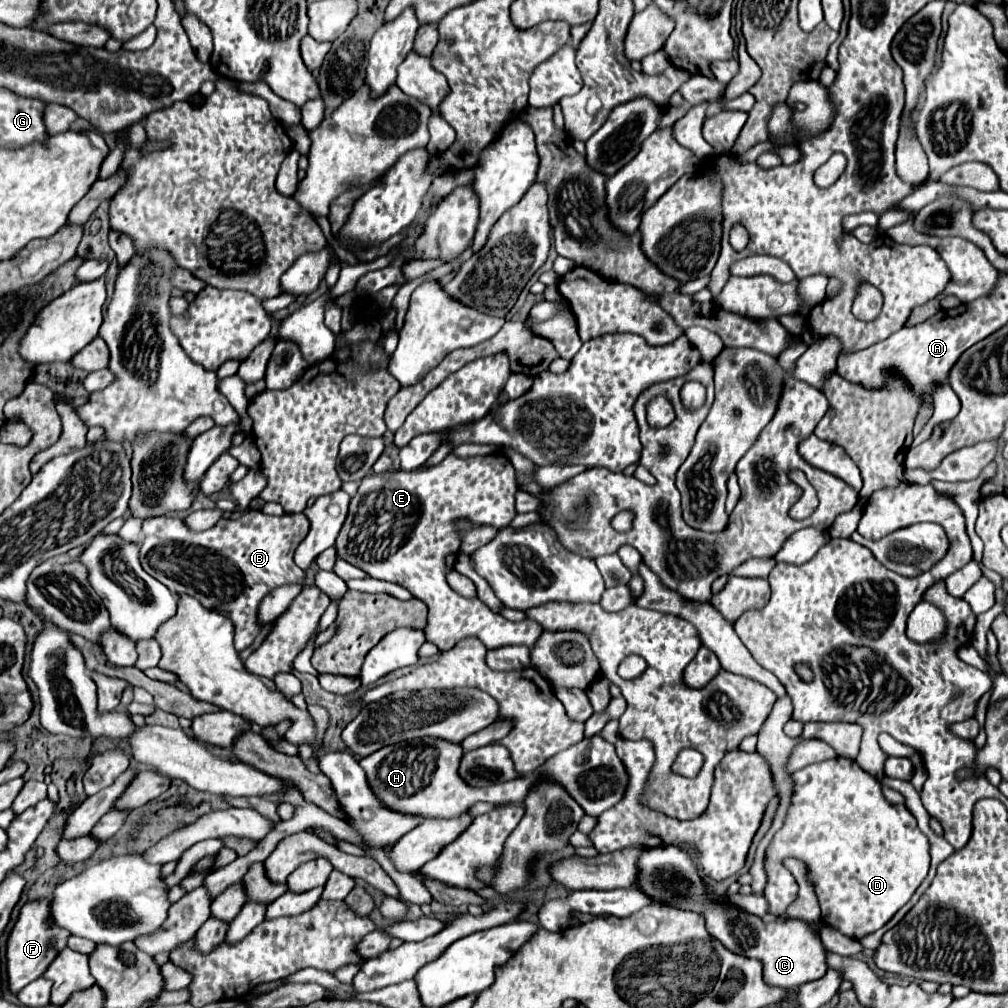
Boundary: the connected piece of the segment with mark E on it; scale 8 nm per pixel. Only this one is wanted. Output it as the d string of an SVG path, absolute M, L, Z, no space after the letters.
M502 452L474 458L446 456L432 468L372 474L364 478L358 494L350 500L348 518L334 544L340 558L364 570L368 576L396 582L408 588L414 598L424 600L430 610L424 632L428 642L434 642L440 650L450 650L466 636L480 638L486 648L510 644L532 648L544 632L544 628L530 618L510 622L492 612L478 598L462 598L446 582L446 574L458 552L458 534L454 530L456 518L502 528L516 516L516 472L510 460L502 456Z

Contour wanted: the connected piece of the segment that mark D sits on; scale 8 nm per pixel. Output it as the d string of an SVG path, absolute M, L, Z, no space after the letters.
M838 756L792 774L792 798L786 820L774 834L764 856L764 872L768 878L764 898L768 900L768 914L774 916L782 916L798 896L796 880L782 864L788 856L806 862L822 908L822 922L858 940L882 928L912 898L930 868L930 840L920 832L916 818L906 806L894 806L884 798L882 786L872 774L864 772L856 760Z

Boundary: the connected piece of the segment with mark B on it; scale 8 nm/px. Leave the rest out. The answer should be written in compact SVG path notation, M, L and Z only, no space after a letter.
M248 510L240 518L222 518L212 528L204 532L190 532L180 518L170 516L152 516L144 518L142 522L142 546L140 546L140 562L142 568L152 576L158 578L166 588L176 594L190 594L198 598L206 608L218 610L230 616L236 628L234 646L238 652L252 646L256 636L262 630L258 620L260 602L274 590L284 584L298 584L306 580L302 568L294 564L294 550L308 534L308 518L304 514L282 514L270 516L262 510Z

